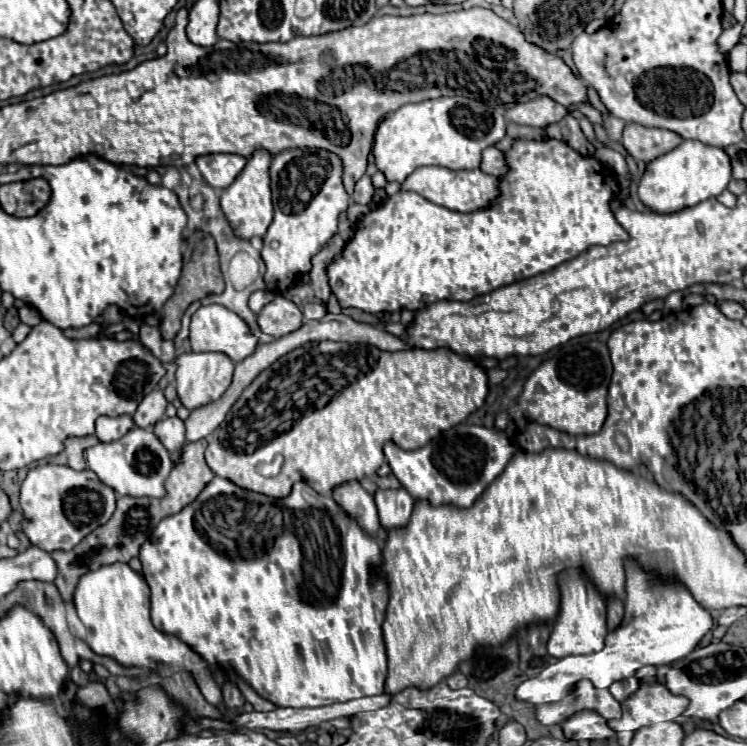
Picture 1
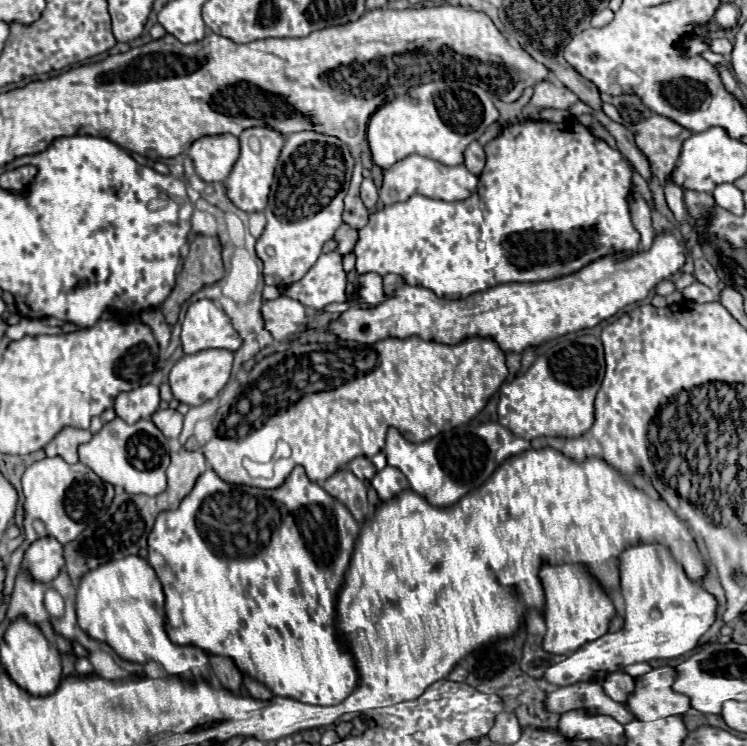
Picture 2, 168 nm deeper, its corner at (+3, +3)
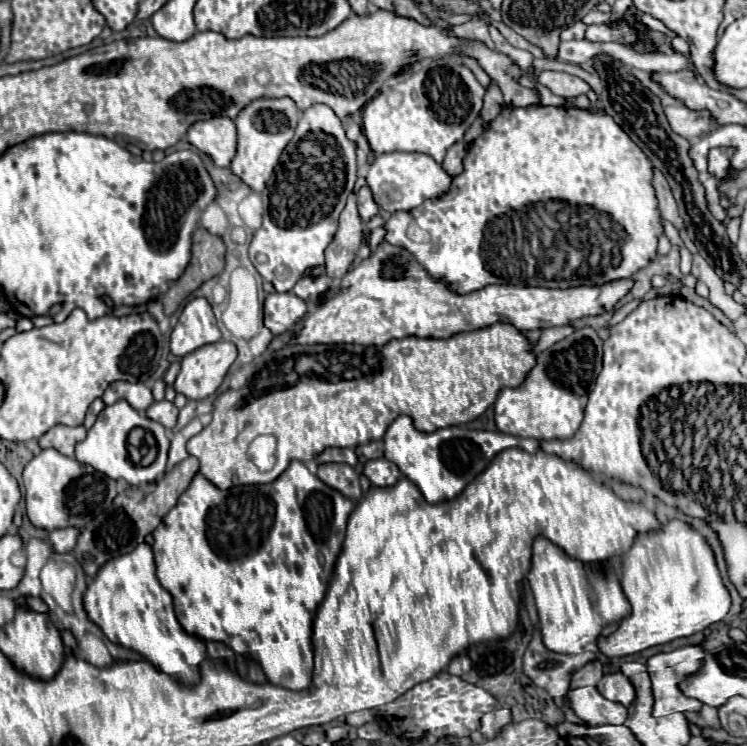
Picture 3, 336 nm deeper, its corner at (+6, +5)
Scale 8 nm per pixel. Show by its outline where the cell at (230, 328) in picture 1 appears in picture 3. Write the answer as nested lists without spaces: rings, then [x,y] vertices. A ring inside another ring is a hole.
[[[193,298],[185,304],[177,326],[171,332],[171,354],[185,356],[205,344],[221,340],[221,330],[211,304],[205,298]]]

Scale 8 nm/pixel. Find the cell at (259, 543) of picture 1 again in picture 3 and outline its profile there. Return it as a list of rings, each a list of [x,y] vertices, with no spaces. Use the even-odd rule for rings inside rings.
[[[293,460],[289,464],[289,468],[271,484],[261,484],[261,486],[233,486],[229,490],[221,490],[217,488],[213,482],[209,482],[203,474],[195,474],[195,478],[191,480],[189,488],[179,496],[177,506],[161,520],[161,524],[155,528],[153,532],[153,554],[155,554],[155,564],[157,564],[157,578],[161,582],[161,586],[173,596],[173,604],[175,604],[175,614],[177,620],[181,624],[181,628],[195,636],[195,638],[203,638],[203,640],[213,640],[213,642],[223,642],[227,644],[235,654],[243,654],[243,656],[253,656],[267,680],[275,686],[281,688],[289,688],[289,690],[307,690],[313,682],[313,618],[317,614],[317,608],[325,596],[327,584],[325,578],[331,576],[333,566],[337,562],[337,556],[341,552],[341,542],[345,538],[345,526],[349,520],[349,514],[353,512],[353,502],[345,496],[341,496],[337,490],[329,488],[327,484],[323,484],[315,474],[309,472],[309,468],[299,462]]]

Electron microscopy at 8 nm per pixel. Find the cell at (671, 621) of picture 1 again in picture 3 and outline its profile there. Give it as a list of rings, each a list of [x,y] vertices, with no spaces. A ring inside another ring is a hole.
[[[671,520],[669,524],[661,526],[659,532],[639,534],[635,538],[635,544],[631,546],[631,550],[621,556],[620,563],[620,584],[623,594],[627,596],[627,600],[631,604],[631,614],[621,620],[619,628],[611,636],[597,638],[599,652],[611,660],[643,652],[651,646],[669,644],[677,638],[687,638],[697,632],[703,632],[707,626],[723,620],[725,614],[729,612],[731,598],[729,598],[729,592],[723,586],[721,574],[715,566],[711,548],[707,546],[705,538],[699,532],[695,532],[689,524],[685,524],[681,520]]]

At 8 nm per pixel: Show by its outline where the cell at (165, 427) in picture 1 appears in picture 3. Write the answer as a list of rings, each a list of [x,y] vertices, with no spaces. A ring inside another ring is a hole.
[[[161,400],[161,402],[153,402],[149,408],[147,408],[147,412],[145,412],[151,420],[155,420],[155,422],[159,422],[159,424],[163,424],[165,428],[175,428],[175,424],[177,424],[177,414],[179,414],[179,410],[175,408],[175,404],[171,404],[171,402],[167,402],[167,400]]]

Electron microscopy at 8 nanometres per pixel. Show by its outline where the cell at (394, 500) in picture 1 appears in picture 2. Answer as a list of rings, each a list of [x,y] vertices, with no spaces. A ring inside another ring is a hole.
[[[386,466],[384,470],[378,470],[374,474],[374,478],[370,480],[370,484],[378,492],[380,500],[390,500],[392,496],[396,496],[398,492],[408,488],[406,476],[398,468],[392,468],[392,466]]]

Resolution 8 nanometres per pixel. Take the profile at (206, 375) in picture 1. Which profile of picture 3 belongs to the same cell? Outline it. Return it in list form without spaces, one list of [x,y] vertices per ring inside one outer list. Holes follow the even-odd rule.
[[[225,340],[197,348],[195,352],[183,356],[181,370],[173,384],[175,392],[183,394],[189,400],[201,400],[211,396],[225,380],[235,358],[235,344]]]

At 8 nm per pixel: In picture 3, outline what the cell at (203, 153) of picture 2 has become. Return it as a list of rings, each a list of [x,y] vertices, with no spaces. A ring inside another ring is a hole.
[[[211,118],[209,122],[195,122],[187,130],[187,140],[199,152],[207,154],[215,166],[227,168],[235,156],[237,130],[229,118]]]

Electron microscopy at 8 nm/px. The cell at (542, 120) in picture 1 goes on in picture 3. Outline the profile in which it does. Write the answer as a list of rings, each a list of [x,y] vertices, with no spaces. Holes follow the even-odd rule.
[[[541,72],[537,82],[545,88],[549,88],[555,96],[561,96],[561,98],[577,98],[581,94],[587,94],[591,88],[589,84],[585,84],[581,78],[575,78],[575,76],[569,76],[565,72]]]

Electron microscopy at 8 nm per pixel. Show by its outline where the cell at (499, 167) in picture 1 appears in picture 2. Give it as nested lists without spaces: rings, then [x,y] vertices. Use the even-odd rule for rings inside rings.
[[[472,142],[466,150],[464,150],[464,166],[472,172],[472,174],[480,174],[482,168],[484,168],[484,162],[486,162],[486,154],[484,154],[484,148],[478,144],[478,142]]]

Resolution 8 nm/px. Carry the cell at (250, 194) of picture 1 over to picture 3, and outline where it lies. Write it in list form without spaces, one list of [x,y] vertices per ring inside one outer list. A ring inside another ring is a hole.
[[[279,98],[279,100],[257,100],[251,102],[241,114],[237,116],[237,154],[231,162],[231,170],[235,176],[239,176],[253,192],[263,192],[267,180],[273,174],[275,164],[279,162],[281,150],[289,144],[293,138],[293,130],[299,120],[299,110],[293,106],[291,98]]]

